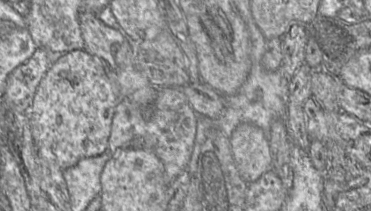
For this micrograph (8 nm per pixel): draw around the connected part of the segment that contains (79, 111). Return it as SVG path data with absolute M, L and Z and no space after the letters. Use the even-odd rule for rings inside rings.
M85 49L62 54L50 65L38 85L33 101L25 113L38 155L54 161L62 170L76 165L81 159L103 154L108 148L113 115L120 101L116 85L107 76L102 63Z

